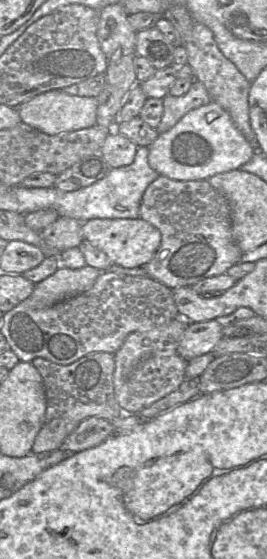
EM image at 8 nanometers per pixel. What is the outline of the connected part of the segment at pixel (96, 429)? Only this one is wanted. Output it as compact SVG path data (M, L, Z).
M89 417L79 423L66 437L59 449L65 452L80 452L98 446L112 435L113 426L110 421Z

